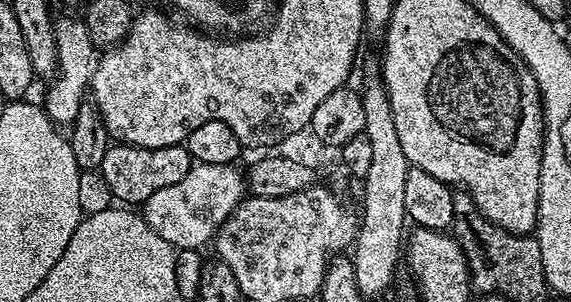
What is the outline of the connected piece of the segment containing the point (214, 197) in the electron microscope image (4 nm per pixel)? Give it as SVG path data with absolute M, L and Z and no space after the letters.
M203 162L191 165L184 180L168 188L160 188L160 192L148 196L140 213L152 232L164 236L164 240L168 240L175 251L201 251L202 246L209 247L213 243L219 228L226 223L228 216L232 216L243 198L247 197L246 179L243 171L238 169L237 165L221 166Z

